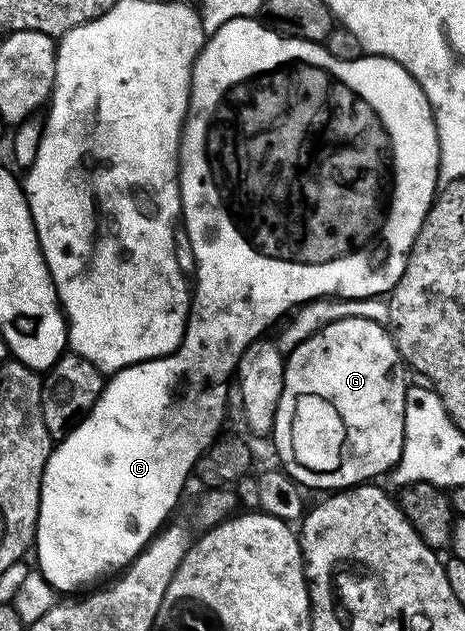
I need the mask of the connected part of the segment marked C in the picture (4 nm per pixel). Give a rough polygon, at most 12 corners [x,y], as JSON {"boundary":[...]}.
{"boundary":[[258,18],[202,45],[174,352],[53,445],[55,593],[125,569],[246,348],[400,282],[440,188],[387,56]]}

